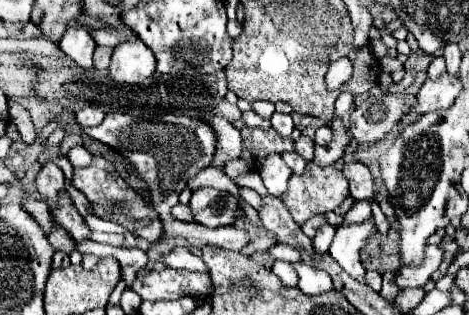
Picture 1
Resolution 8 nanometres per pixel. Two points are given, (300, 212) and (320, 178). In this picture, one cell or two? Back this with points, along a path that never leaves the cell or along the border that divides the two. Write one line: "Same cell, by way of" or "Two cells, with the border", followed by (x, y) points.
Same cell, by way of (315, 198)

